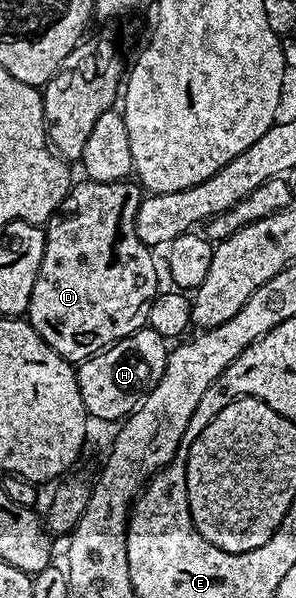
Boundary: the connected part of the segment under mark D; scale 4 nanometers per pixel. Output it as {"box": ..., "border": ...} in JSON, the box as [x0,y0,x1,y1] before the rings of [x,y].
{"box":[27,179,159,365],"border":[[[85,179],[80,182],[74,182],[70,186],[69,194],[61,202],[59,211],[60,214],[66,215],[66,219],[59,220],[60,218],[58,218],[56,221],[50,222],[45,231],[43,261],[39,265],[39,273],[35,277],[35,289],[31,289],[31,301],[29,302],[29,310],[27,312],[28,323],[37,330],[39,337],[43,337],[45,344],[52,351],[59,353],[74,365],[81,364],[84,359],[90,359],[92,355],[98,355],[105,348],[111,346],[112,343],[118,343],[120,339],[126,339],[128,335],[135,333],[140,327],[146,326],[149,321],[151,305],[159,294],[159,286],[157,287],[157,263],[153,260],[154,252],[150,248],[145,247],[143,241],[139,241],[139,233],[135,233],[135,213],[139,209],[143,198],[142,188],[133,181],[104,183],[94,179]]]}

